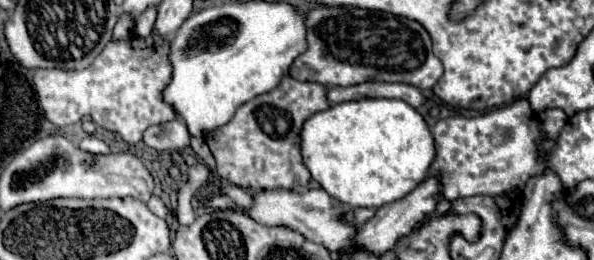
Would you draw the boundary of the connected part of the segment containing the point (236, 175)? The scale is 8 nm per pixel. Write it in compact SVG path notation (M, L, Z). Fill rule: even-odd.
M285 76L275 90L245 102L225 126L205 134L205 142L215 156L217 176L241 188L305 190L311 174L301 158L301 128L307 118L327 108L327 86Z

